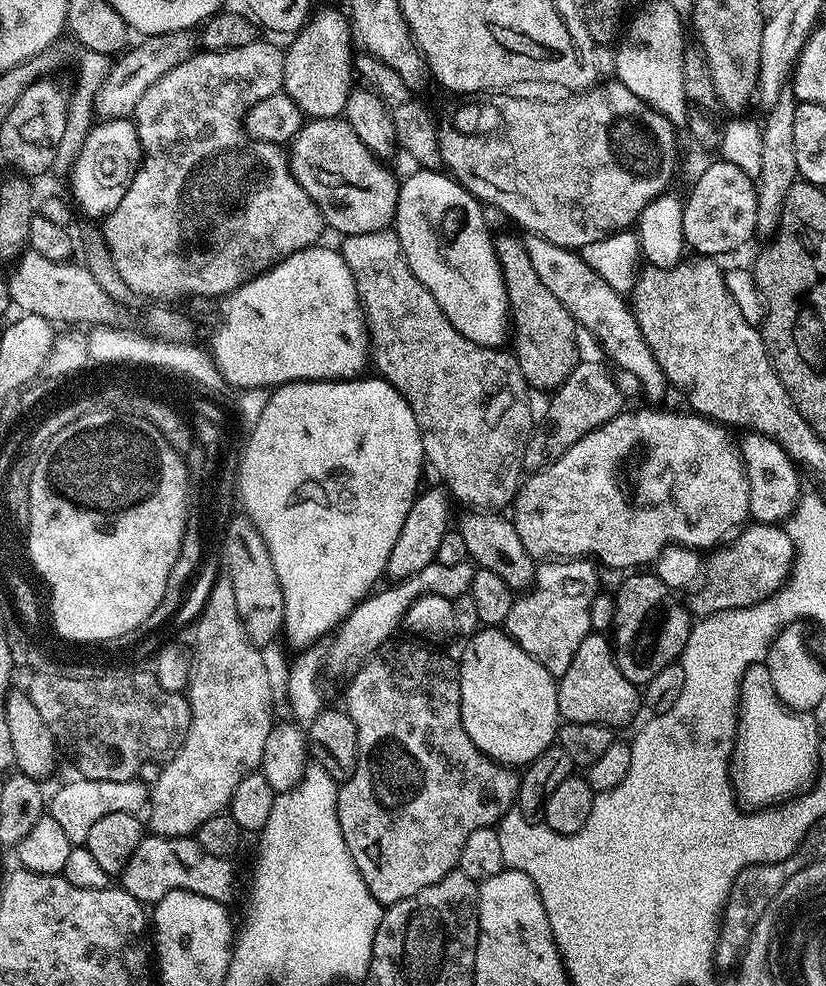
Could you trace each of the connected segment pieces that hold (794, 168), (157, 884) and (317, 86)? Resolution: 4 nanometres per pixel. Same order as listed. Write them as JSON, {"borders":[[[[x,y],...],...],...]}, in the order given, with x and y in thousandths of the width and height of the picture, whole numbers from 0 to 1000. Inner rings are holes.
{"borders":[[[[950,87],[941,101],[929,111],[930,119],[923,122],[923,164],[913,180],[915,188],[915,234],[914,238],[933,241],[939,238],[947,209],[956,189],[966,183],[966,160],[961,160],[961,112],[965,108],[962,94]]],[[[179,846],[169,853],[167,862],[157,866],[157,874],[153,874],[148,900],[171,915],[195,913],[206,902],[214,901],[245,907],[245,911],[259,911],[259,915],[276,919],[286,909],[286,880],[281,875],[277,869],[242,863],[236,851]]],[[[392,8],[379,15],[366,29],[352,38],[354,46],[344,53],[344,84],[341,91],[357,102],[369,119],[389,122],[401,118],[410,119],[419,108],[419,99],[429,92],[429,50],[426,25],[418,13],[407,8]]]]}

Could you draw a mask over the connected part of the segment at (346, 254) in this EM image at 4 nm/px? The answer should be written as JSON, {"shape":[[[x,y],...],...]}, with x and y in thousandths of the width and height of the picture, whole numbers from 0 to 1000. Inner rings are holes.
{"shape":[[[466,233],[462,235],[449,235],[448,237],[433,237],[432,239],[423,239],[420,242],[415,244],[416,252],[414,251],[414,259],[416,265],[421,267],[424,270],[424,278],[429,278],[429,286],[431,287],[431,293],[433,294],[433,298],[436,299],[436,307],[439,311],[441,318],[443,322],[443,328],[446,330],[446,340],[448,342],[448,361],[453,366],[455,365],[455,373],[461,382],[469,385],[470,388],[476,389],[477,392],[484,397],[484,399],[489,402],[489,407],[496,412],[496,416],[501,420],[501,424],[506,428],[506,432],[508,433],[508,443],[511,444],[511,452],[513,453],[513,465],[515,468],[521,472],[523,471],[523,475],[529,479],[530,482],[534,483],[538,488],[535,488],[536,494],[541,496],[544,500],[548,504],[552,503],[558,507],[559,510],[567,511],[562,513],[570,513],[576,517],[610,517],[616,514],[625,506],[625,500],[630,497],[630,492],[632,490],[632,480],[634,479],[634,454],[639,450],[639,444],[644,440],[644,436],[646,433],[646,425],[644,426],[644,410],[639,407],[639,401],[642,401],[642,395],[639,392],[638,387],[634,385],[634,380],[632,379],[632,375],[627,371],[627,367],[625,366],[623,360],[619,356],[610,357],[611,355],[607,355],[605,353],[590,353],[588,351],[584,351],[582,349],[575,349],[574,347],[569,347],[563,343],[554,335],[550,335],[550,331],[545,326],[538,322],[535,318],[535,314],[530,310],[530,306],[525,306],[525,298],[521,298],[521,294],[516,294],[516,290],[511,290],[511,286],[506,286],[506,282],[501,282],[501,278],[496,274],[496,270],[489,264],[489,255],[487,254],[487,249],[484,248],[484,243],[481,241],[478,234]]]}

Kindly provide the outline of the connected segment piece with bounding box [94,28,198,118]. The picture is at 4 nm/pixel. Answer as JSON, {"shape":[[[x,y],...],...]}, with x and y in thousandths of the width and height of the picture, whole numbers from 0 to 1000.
{"shape":[[[231,28],[190,37],[177,37],[168,43],[171,45],[162,46],[160,50],[156,48],[149,55],[142,56],[138,64],[126,74],[126,81],[116,93],[114,114],[117,119],[159,119],[165,113],[167,99],[172,99],[172,95],[188,81],[208,71],[211,67],[220,67],[220,63],[225,63],[225,59],[237,56],[240,52],[240,37]]]}

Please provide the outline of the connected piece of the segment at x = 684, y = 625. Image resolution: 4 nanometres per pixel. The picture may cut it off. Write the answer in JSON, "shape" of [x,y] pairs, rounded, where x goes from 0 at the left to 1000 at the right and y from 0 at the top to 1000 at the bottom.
{"shape":[[[775,582],[757,583],[760,585],[757,586],[755,593],[748,598],[745,597],[746,622],[738,638],[738,648],[753,684],[758,684],[758,688],[763,688],[765,694],[778,696],[787,692],[787,688],[792,688],[792,684],[797,684],[797,680],[820,672],[827,666],[839,630],[833,629],[833,625],[835,626],[834,618],[829,614],[828,618],[814,605],[817,604],[815,597],[808,596],[793,582],[785,582],[785,584],[770,583]]]}

